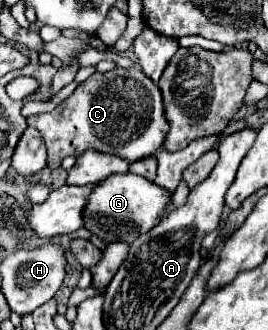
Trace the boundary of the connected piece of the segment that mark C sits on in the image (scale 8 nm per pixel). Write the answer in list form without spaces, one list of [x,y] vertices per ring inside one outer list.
[[[119,66],[103,74],[95,72],[55,110],[29,116],[27,124],[43,134],[49,154],[47,166],[51,170],[59,168],[63,158],[81,156],[89,148],[117,154],[129,162],[141,160],[161,150],[169,130],[159,86],[139,68],[125,70]]]

